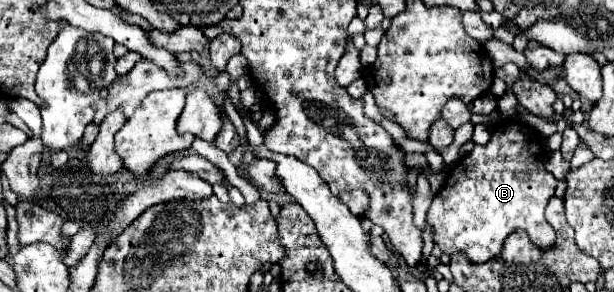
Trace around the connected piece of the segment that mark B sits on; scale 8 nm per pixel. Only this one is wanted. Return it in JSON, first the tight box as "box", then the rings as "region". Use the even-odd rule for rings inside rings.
{"box":[427,121,557,263],"region":[[[507,121],[491,133],[487,145],[475,145],[469,155],[465,155],[457,165],[453,165],[447,173],[443,189],[433,197],[433,203],[427,211],[427,223],[433,225],[435,243],[441,247],[441,251],[447,255],[461,251],[469,257],[469,261],[485,263],[499,255],[505,237],[517,229],[527,231],[533,243],[541,247],[551,247],[555,241],[555,229],[545,219],[545,205],[553,197],[557,181],[545,169],[541,155],[543,149],[539,137],[531,133],[525,123]]]}

